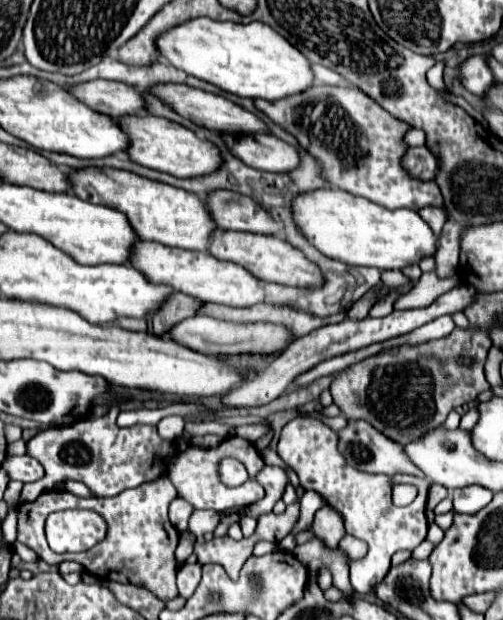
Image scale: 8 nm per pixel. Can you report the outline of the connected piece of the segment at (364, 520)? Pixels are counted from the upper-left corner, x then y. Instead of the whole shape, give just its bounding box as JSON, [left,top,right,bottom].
[277,418,429,594]

